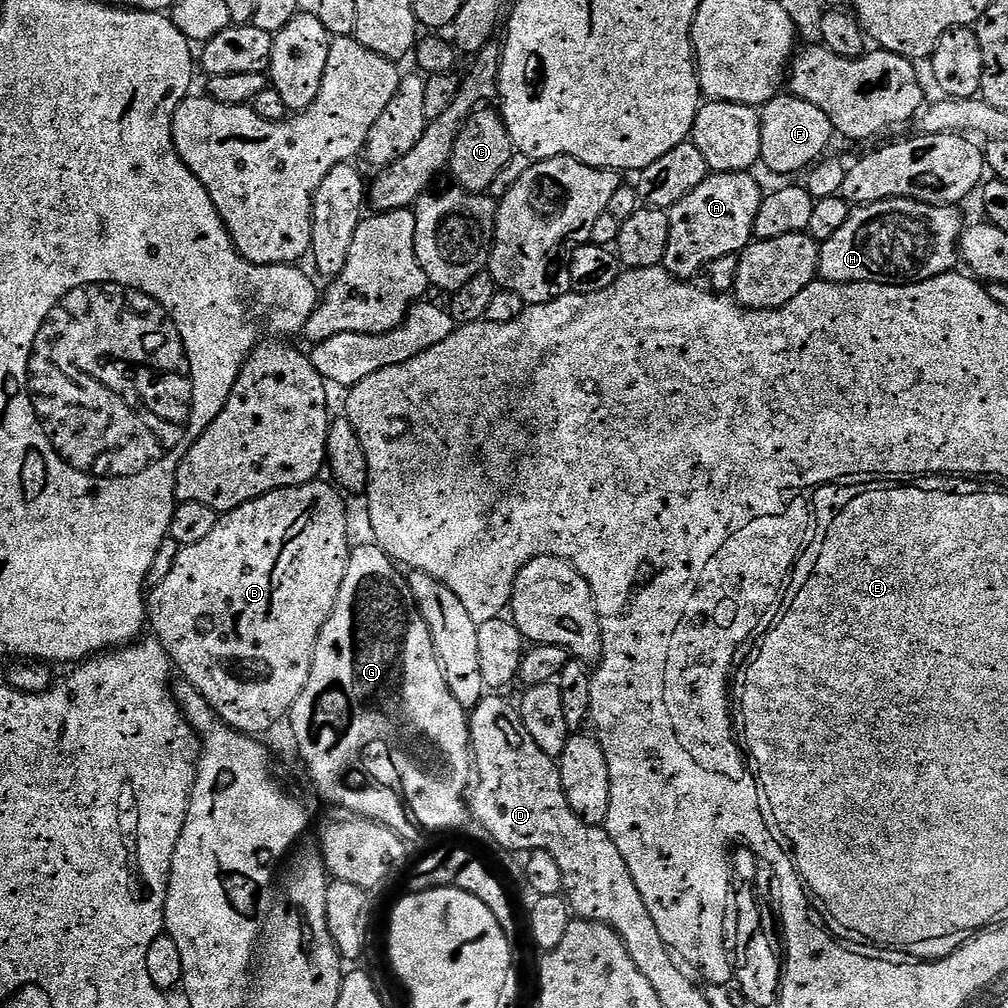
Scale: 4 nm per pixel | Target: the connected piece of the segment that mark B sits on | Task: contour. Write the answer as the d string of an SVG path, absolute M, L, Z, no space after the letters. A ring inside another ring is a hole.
M323 479L311 480L308 484L294 486L293 488L279 488L268 492L265 496L259 496L246 501L232 512L223 513L210 533L210 538L202 538L202 542L185 544L179 549L176 561L172 569L160 580L160 585L150 592L150 628L153 628L155 639L168 652L173 665L184 675L183 679L191 684L213 712L224 721L225 724L243 732L245 736L259 737L259 732L268 732L280 719L291 713L294 702L302 694L306 682L310 682L310 674L314 666L314 654L318 646L318 638L326 626L326 622L332 617L336 603L342 590L342 582L346 578L348 569L348 508L344 505L345 497L331 483L323 484Z

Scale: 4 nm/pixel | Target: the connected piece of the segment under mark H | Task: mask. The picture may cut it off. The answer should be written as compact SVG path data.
M906 198L853 207L850 218L846 218L846 226L842 226L834 238L820 244L819 279L828 280L832 284L920 284L923 280L953 271L960 260L960 238L966 227L960 211L956 206L927 204Z

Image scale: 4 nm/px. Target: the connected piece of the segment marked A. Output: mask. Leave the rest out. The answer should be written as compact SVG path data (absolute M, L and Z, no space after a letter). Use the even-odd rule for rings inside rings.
M712 172L682 202L667 209L670 218L670 242L666 246L663 267L677 279L693 279L718 258L744 251L754 237L754 218L766 195L758 181L747 172Z

